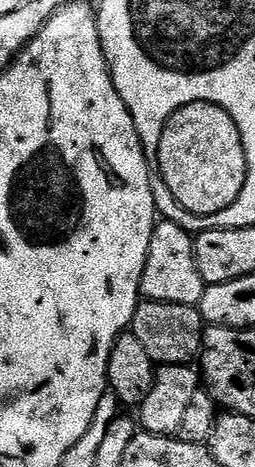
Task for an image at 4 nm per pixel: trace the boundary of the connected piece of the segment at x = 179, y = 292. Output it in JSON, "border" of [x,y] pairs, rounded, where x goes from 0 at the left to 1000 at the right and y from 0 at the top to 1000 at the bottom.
{"border":[[[651,467],[627,469],[584,518],[584,544],[545,615],[561,642],[600,647],[694,647],[776,653],[804,610],[773,578],[765,518],[753,499]]]}

